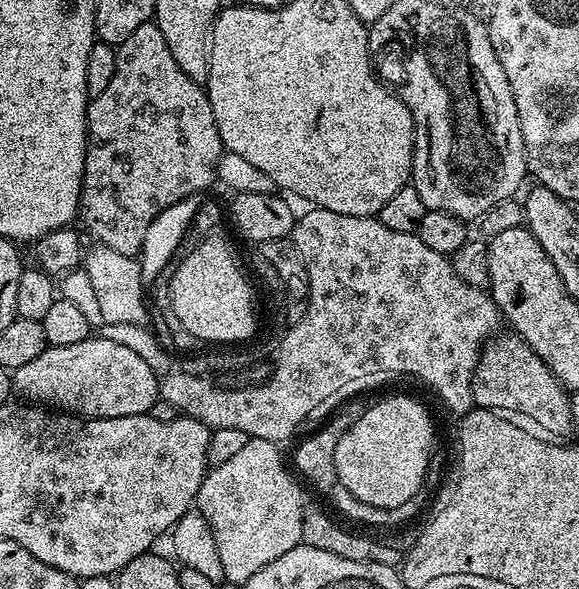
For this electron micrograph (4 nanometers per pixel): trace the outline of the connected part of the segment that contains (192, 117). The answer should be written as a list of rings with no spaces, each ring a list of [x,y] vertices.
[[[150,20],[139,24],[139,28],[135,28],[135,32],[131,32],[131,36],[127,36],[127,40],[123,40],[123,44],[116,47],[116,51],[115,76],[111,76],[111,84],[107,84],[107,88],[103,88],[99,96],[91,99],[89,110],[85,114],[85,119],[89,122],[89,144],[85,147],[85,175],[81,185],[79,218],[80,221],[85,221],[86,228],[97,237],[95,239],[100,245],[113,248],[115,252],[131,258],[140,255],[147,228],[165,208],[170,208],[171,205],[178,204],[193,194],[205,192],[209,185],[217,182],[217,161],[221,158],[223,147],[206,87],[200,82],[191,80],[191,76],[187,76],[187,72],[183,72],[183,68],[175,62],[175,56],[171,54],[171,48],[167,46],[167,40],[163,38],[163,32],[156,21]]]

